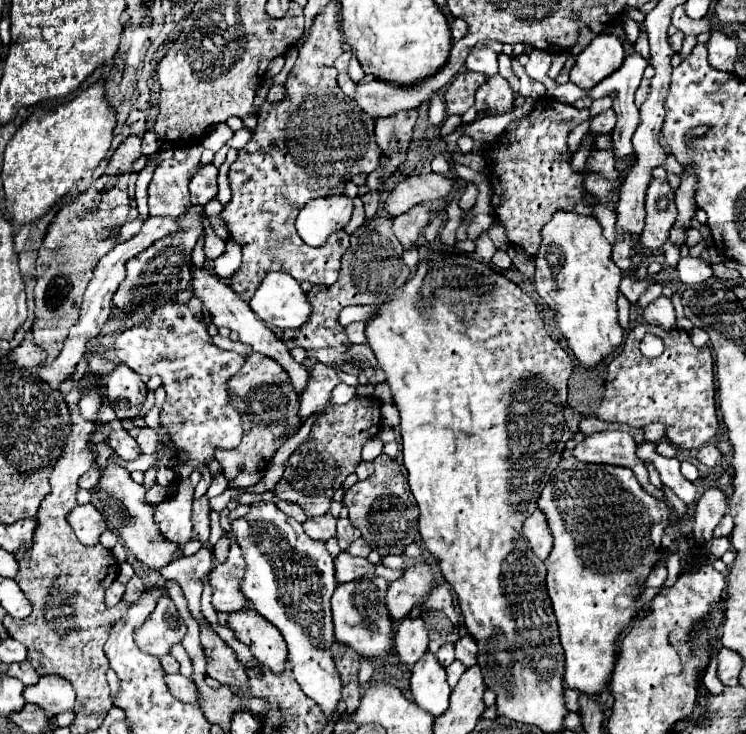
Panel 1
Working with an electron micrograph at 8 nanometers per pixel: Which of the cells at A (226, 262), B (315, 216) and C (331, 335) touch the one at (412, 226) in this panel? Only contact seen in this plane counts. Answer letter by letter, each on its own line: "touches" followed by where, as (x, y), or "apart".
A: apart
B: apart
C: touches (395, 234)

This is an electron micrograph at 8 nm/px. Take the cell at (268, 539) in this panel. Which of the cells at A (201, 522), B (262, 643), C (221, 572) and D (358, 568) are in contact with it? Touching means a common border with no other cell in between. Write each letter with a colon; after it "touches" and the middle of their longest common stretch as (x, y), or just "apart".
A: apart
B: touches (276, 627)
C: touches (244, 571)
D: touches (335, 571)

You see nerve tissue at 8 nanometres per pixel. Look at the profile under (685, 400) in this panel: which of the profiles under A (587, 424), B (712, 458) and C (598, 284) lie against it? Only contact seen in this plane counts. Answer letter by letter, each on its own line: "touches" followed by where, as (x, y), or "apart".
A: touches (608, 421)
B: touches (705, 443)
C: touches (619, 345)

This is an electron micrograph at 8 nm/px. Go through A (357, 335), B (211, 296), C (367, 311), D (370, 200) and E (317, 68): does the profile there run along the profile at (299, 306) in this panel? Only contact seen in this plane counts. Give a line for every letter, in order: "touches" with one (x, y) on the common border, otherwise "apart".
A: apart
B: touches (258, 316)
C: apart
D: apart
E: touches (270, 272)

